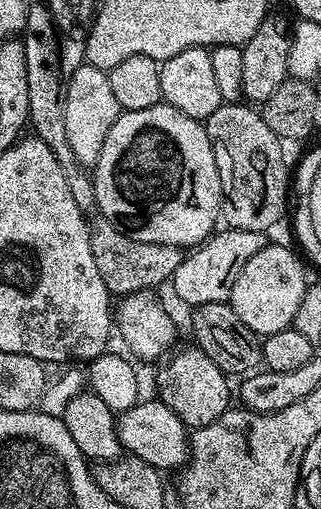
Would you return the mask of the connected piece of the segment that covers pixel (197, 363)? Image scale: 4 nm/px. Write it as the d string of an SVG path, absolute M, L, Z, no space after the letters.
M189 346L182 352L176 352L174 351L160 365L162 368L157 372L156 395L185 423L186 429L196 430L215 422L224 412L229 411L231 407L229 382L231 380L198 347Z

